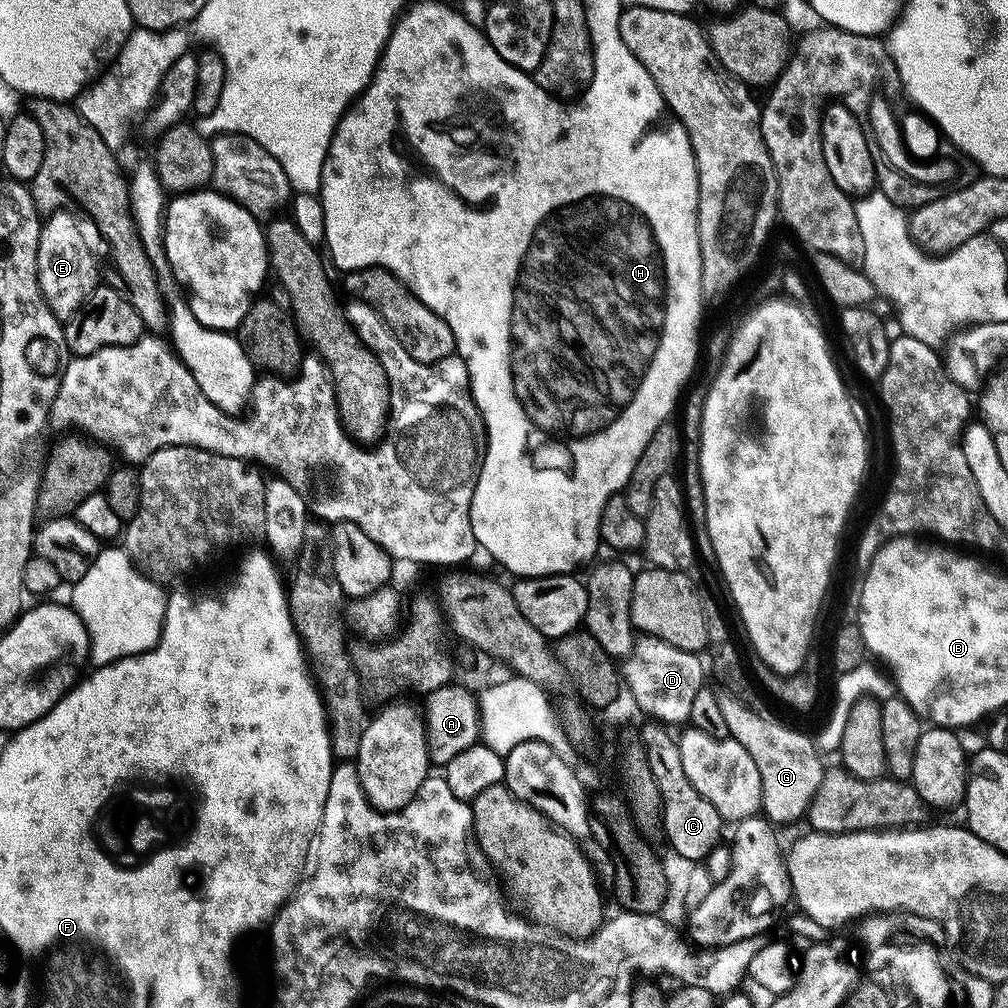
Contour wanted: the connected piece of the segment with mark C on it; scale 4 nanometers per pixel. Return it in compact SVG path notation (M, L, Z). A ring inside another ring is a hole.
M648 722L644 729L639 729L638 735L644 744L646 759L650 771L657 782L658 793L661 794L662 836L668 839L668 844L684 860L704 862L712 851L722 844L720 835L724 832L726 821L724 817L694 790L690 778L686 778L686 769L682 766L682 754L675 735L671 736L669 729L660 722Z

